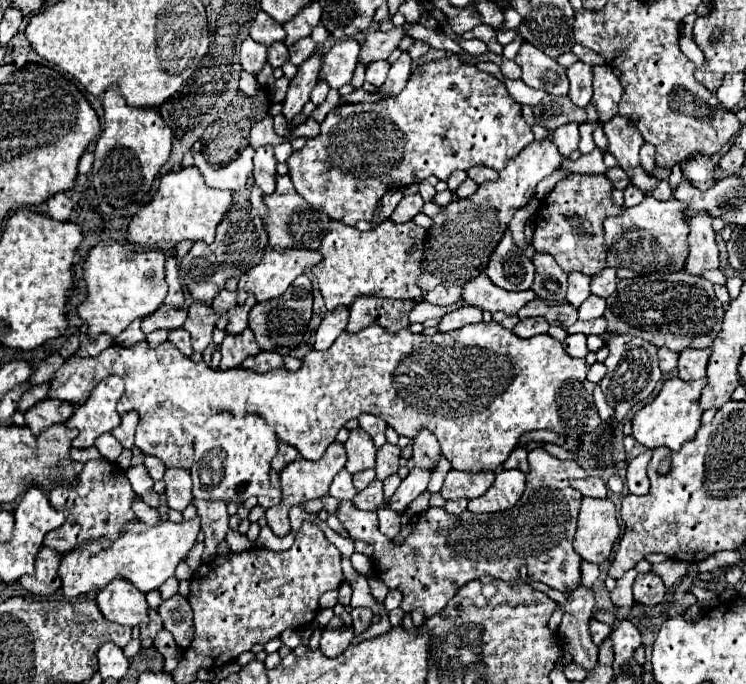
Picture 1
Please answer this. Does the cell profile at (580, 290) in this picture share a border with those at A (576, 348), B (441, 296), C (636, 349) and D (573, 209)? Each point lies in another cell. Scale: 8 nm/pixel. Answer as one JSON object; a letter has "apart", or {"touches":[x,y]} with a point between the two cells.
{"A":"apart","B":"apart","C":"apart","D":{"touches":[580,272]}}

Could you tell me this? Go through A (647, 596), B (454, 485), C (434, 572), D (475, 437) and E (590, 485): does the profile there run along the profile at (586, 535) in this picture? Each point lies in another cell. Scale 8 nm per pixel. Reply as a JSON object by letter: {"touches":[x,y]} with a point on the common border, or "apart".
{"A":"apart","B":"apart","C":{"touches":[575,531]},"D":"apart","E":{"touches":[595,497]}}

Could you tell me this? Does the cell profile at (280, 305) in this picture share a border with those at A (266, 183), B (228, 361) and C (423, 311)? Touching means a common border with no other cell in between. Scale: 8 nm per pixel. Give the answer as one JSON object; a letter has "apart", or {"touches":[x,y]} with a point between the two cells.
{"A":"apart","B":{"touches":[254,338]},"C":"apart"}

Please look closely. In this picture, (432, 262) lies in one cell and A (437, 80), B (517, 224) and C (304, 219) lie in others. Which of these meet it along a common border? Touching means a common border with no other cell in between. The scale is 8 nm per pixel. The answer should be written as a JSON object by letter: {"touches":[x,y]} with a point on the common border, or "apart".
{"A":{"touches":[516,156]},"B":{"touches":[518,210]},"C":"apart"}

